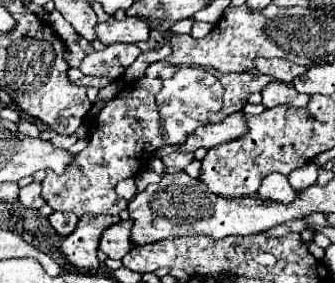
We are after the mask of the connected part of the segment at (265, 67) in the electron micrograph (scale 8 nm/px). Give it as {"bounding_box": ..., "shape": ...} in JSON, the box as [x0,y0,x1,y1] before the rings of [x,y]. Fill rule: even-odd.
{"bounding_box":[255,59,307,83],"shape":[[[255,59],[255,69],[263,75],[273,77],[275,81],[291,83],[297,75],[303,75],[307,69],[285,59]]]}

